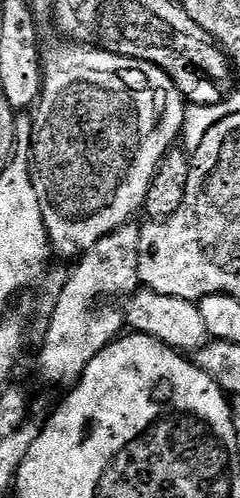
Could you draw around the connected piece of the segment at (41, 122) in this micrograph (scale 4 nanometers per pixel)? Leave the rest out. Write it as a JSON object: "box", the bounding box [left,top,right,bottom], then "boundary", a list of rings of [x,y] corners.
{"box":[30,41,188,256],"boundary":[[[66,41],[59,47],[47,52],[44,61],[44,78],[42,80],[41,98],[36,104],[33,112],[34,120],[34,142],[30,145],[30,176],[32,185],[36,189],[36,197],[42,203],[41,213],[44,217],[46,232],[50,236],[50,244],[55,252],[62,255],[81,256],[88,252],[94,245],[104,237],[108,237],[116,229],[127,226],[134,214],[141,212],[146,206],[148,191],[152,181],[156,177],[158,167],[166,159],[166,152],[171,150],[179,142],[182,134],[182,126],[185,124],[185,111],[188,106],[187,96],[160,69],[151,63],[145,63],[132,57],[117,55],[115,51],[98,47],[85,47],[87,44],[82,41]]]}

